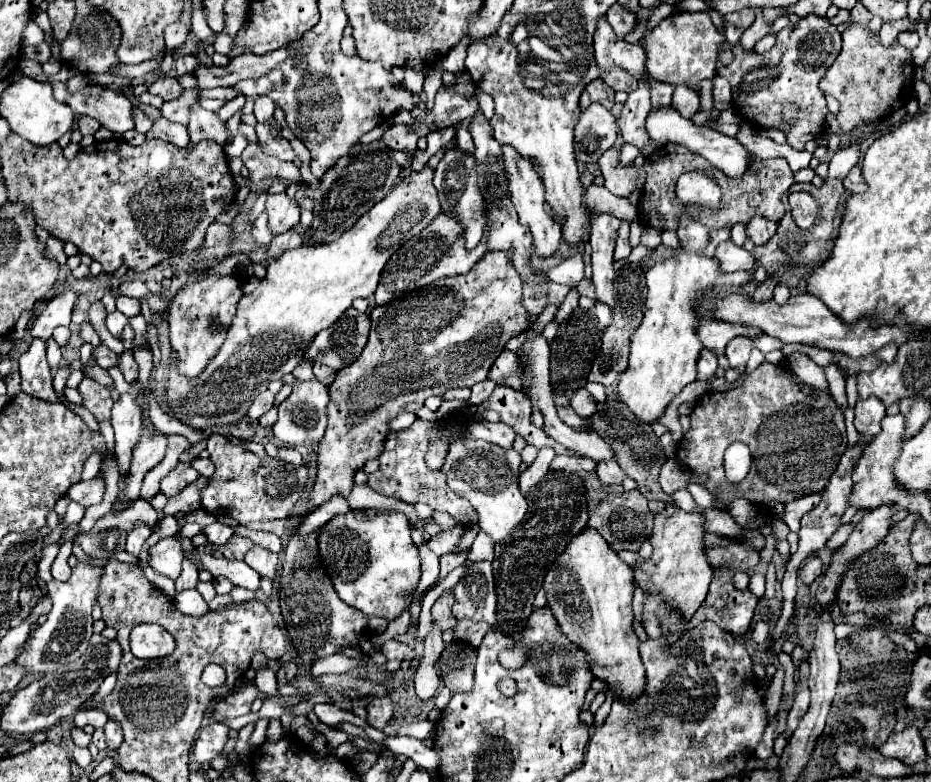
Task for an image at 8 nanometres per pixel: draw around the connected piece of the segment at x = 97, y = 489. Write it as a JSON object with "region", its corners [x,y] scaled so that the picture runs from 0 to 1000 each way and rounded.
{"region":[[[96,613],[96,615],[85,615],[81,620],[76,620],[76,625],[70,630],[76,641],[96,648],[100,643],[106,643],[111,638],[113,630],[113,615],[108,613]]]}

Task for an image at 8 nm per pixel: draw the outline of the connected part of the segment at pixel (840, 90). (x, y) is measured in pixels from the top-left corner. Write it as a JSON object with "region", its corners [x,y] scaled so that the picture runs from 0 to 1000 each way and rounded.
{"region":[[[912,32],[905,42],[905,63],[901,73],[895,78],[895,83],[888,88],[888,93],[882,101],[882,114],[890,121],[895,121],[901,129],[901,145],[899,155],[901,162],[908,168],[914,168],[925,155],[931,152],[948,152],[955,145],[970,137],[981,111],[981,83],[979,83],[979,68],[961,55],[961,60],[948,60],[944,55],[944,47],[936,45],[933,37],[923,32]]]}

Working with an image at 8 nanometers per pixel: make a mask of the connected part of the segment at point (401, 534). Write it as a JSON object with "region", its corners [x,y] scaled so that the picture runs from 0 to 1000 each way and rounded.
{"region":[[[375,653],[343,679],[343,707],[364,763],[392,786],[426,792],[439,779],[450,746],[450,707],[441,692],[437,661],[429,653]]]}

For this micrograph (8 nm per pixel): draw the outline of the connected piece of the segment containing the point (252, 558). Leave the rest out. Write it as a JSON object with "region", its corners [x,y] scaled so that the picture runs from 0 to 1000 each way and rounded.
{"region":[[[272,697],[270,707],[265,707],[265,712],[263,712],[263,720],[267,725],[272,725],[278,735],[287,738],[292,744],[298,739],[296,725],[299,721],[299,711],[295,707]]]}

